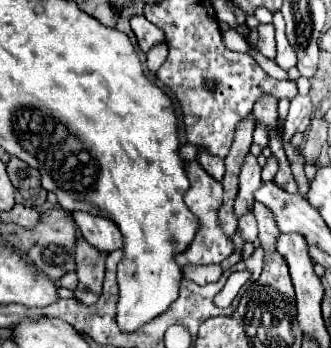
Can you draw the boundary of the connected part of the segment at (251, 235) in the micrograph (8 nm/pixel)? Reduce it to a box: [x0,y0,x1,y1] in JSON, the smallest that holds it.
[239,210,257,242]

